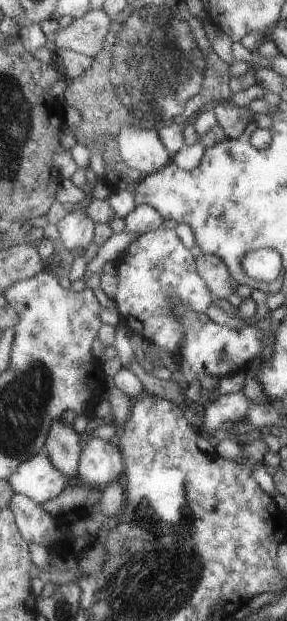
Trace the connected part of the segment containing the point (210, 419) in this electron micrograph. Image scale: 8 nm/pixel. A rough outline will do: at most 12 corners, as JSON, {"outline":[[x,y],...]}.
{"outline":[[230,393],[205,404],[205,437],[230,422],[246,421],[250,400]]}

